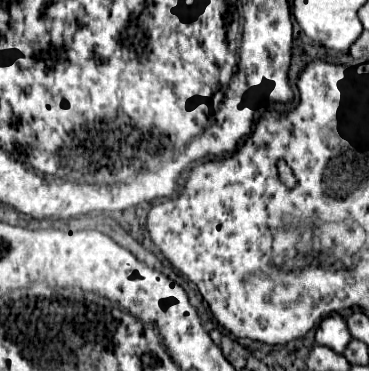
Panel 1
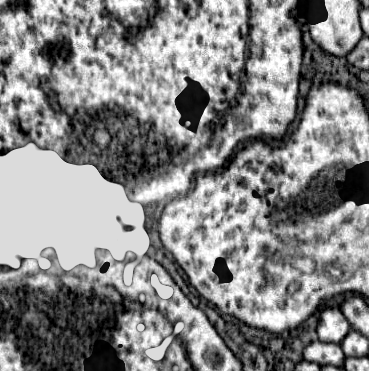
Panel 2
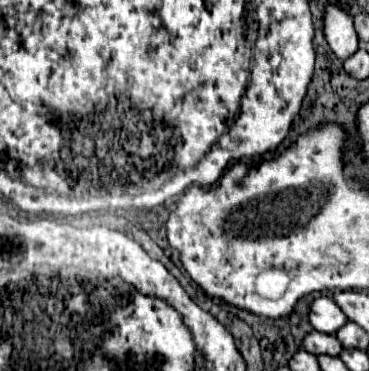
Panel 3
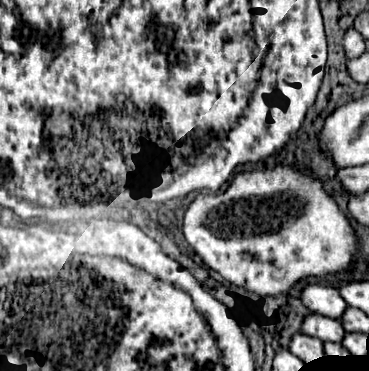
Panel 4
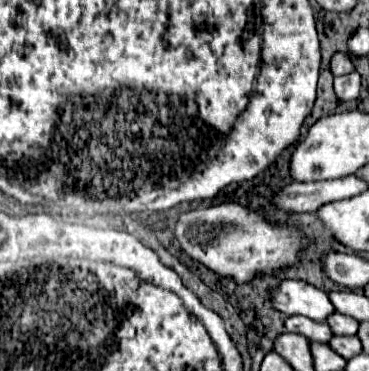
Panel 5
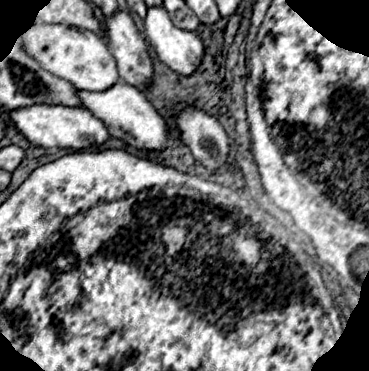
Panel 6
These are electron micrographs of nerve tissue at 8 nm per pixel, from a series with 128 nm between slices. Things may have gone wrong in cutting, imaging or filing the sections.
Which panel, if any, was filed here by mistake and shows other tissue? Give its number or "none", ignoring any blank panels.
none

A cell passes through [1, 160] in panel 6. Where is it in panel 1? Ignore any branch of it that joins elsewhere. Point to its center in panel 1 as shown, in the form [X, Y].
[366, 47]

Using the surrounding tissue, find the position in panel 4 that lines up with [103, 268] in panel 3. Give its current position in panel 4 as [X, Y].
[110, 260]

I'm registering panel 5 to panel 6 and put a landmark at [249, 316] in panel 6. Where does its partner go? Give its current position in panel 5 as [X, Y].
[54, 122]

